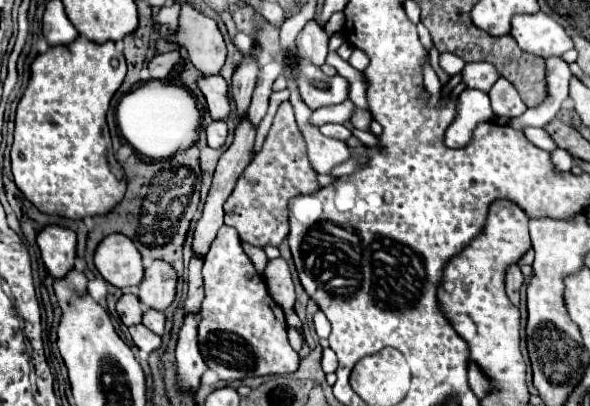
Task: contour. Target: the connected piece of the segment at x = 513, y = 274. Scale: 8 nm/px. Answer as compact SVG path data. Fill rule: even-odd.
M511 265L511 269L507 269L507 273L505 273L505 289L507 289L507 297L511 299L513 305L519 305L521 283L523 283L523 275L519 271L519 265Z

